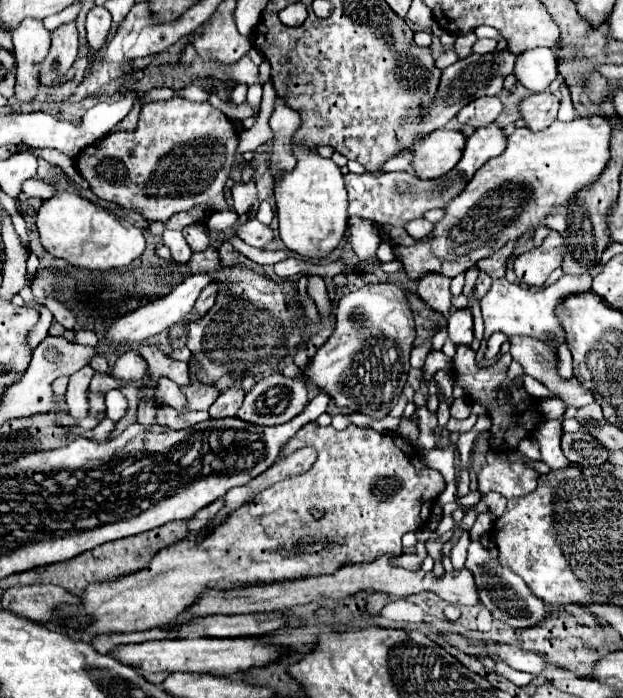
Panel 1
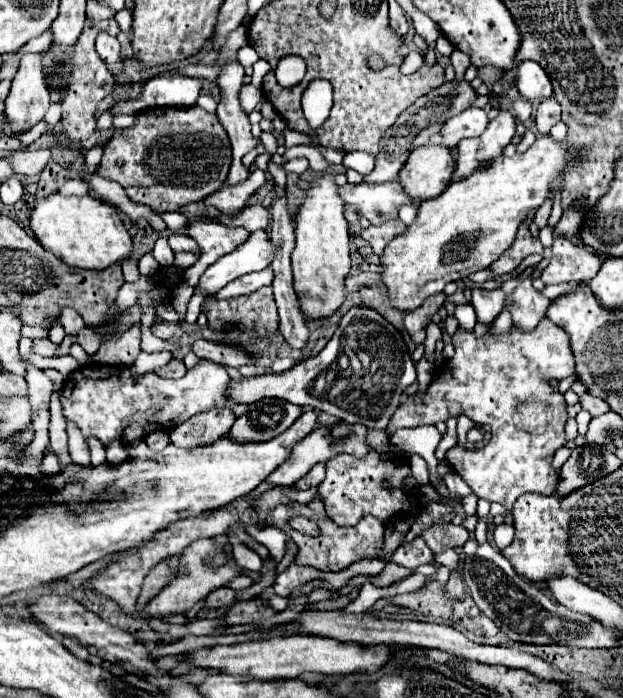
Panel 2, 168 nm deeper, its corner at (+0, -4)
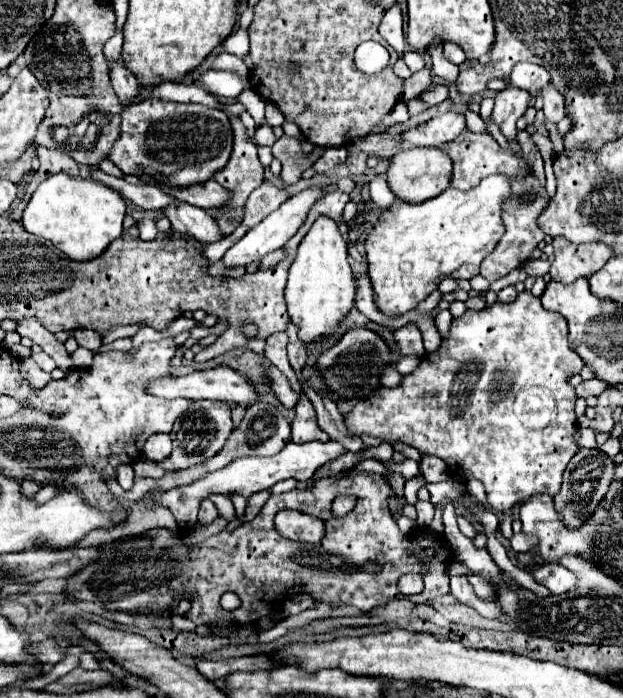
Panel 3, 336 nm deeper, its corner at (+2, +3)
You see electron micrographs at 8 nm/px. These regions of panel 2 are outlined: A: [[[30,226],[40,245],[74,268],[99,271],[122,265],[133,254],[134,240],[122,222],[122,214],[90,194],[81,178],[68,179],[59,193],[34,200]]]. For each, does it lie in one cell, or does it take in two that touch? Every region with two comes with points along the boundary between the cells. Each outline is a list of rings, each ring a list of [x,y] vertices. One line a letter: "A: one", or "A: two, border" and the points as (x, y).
A: two, border (58, 193), (61, 195), (72, 194), (80, 196), (89, 194)

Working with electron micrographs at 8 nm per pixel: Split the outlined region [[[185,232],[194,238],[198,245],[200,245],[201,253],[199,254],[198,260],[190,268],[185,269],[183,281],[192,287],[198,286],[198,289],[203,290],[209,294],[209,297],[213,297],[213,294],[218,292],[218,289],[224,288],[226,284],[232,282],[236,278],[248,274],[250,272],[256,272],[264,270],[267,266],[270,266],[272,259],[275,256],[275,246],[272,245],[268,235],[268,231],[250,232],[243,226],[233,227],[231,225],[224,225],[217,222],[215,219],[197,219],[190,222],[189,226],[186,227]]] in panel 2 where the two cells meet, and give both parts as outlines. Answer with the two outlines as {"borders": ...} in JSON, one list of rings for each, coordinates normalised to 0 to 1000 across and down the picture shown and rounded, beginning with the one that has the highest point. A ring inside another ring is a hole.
{"borders":[[[[316,314],[305,318],[297,332],[321,351],[318,372],[305,384],[297,385],[294,403],[308,411],[318,408],[321,395],[363,364],[369,364],[392,350],[403,335],[390,324],[374,325],[348,318],[345,314]]],[[[430,331],[403,332],[400,342],[379,358],[356,367],[327,388],[318,403],[318,414],[326,415],[342,426],[350,414],[379,398],[424,387],[433,381],[441,367],[441,352],[437,351]]]]}

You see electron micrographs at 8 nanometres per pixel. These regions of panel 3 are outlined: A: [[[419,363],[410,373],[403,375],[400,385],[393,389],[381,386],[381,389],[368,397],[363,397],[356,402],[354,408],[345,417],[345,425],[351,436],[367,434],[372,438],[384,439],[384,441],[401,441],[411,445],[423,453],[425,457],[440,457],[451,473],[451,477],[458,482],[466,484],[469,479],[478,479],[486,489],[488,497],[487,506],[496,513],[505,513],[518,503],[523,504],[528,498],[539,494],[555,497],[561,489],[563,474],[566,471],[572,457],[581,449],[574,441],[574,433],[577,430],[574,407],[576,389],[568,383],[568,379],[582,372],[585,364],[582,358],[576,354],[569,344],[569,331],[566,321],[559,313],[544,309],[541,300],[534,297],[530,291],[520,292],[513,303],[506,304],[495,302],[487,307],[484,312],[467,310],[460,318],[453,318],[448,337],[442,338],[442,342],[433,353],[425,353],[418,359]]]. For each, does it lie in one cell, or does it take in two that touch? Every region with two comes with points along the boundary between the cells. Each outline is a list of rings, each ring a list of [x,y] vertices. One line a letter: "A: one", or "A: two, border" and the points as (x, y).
A: one

